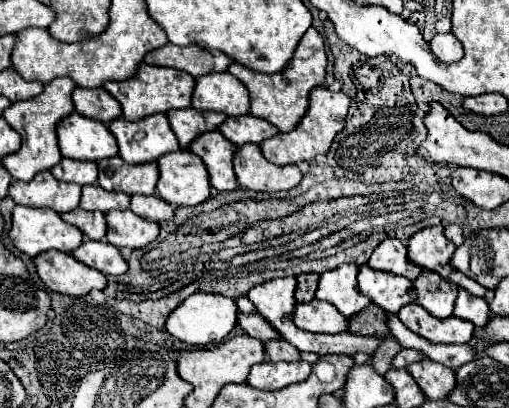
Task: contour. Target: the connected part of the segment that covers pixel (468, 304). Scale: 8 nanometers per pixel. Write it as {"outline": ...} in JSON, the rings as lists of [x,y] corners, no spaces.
{"outline":[[[459,289],[453,315],[459,317],[459,319],[471,321],[475,327],[483,327],[489,321],[489,317],[491,317],[487,301],[481,299],[481,297],[473,297],[465,289]]]}

